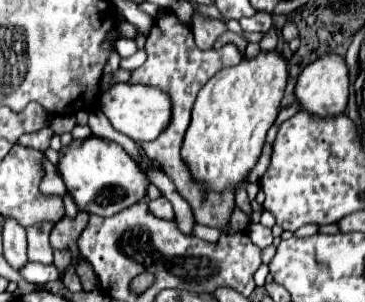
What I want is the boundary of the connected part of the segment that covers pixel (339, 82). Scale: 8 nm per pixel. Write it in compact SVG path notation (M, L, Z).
M327 53L317 61L313 61L311 65L307 65L297 79L295 95L301 109L307 109L309 113L315 113L321 117L343 113L349 97L349 67L345 65L345 59L337 53Z

